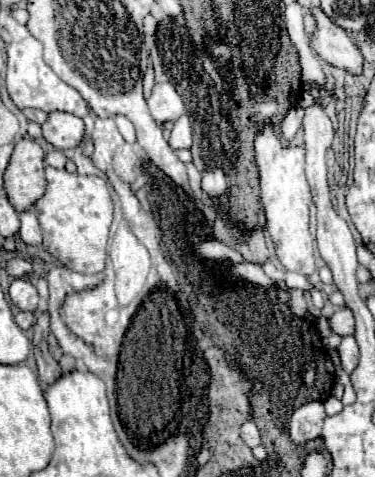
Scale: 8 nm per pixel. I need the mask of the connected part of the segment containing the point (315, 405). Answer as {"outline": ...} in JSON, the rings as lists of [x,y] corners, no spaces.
{"outline":[[[311,401],[295,409],[295,413],[291,415],[291,427],[289,427],[291,441],[295,445],[303,445],[311,439],[321,437],[321,427],[325,417],[327,415],[321,401]]]}

